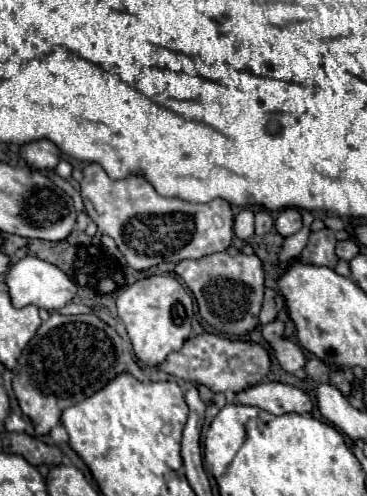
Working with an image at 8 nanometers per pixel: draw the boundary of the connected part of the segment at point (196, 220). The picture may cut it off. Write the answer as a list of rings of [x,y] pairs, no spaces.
[[[89,163],[83,169],[81,195],[89,205],[89,217],[97,223],[99,231],[113,237],[127,263],[137,269],[149,269],[159,263],[179,263],[183,259],[199,259],[231,245],[231,205],[223,199],[209,203],[185,203],[181,199],[161,197],[151,183],[143,177],[131,175],[113,181],[99,163]]]

